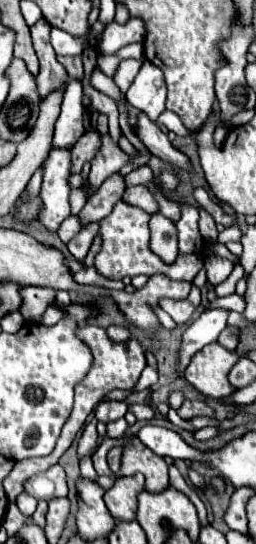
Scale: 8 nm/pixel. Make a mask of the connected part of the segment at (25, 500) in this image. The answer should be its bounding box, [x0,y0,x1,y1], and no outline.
[17,492,37,516]

